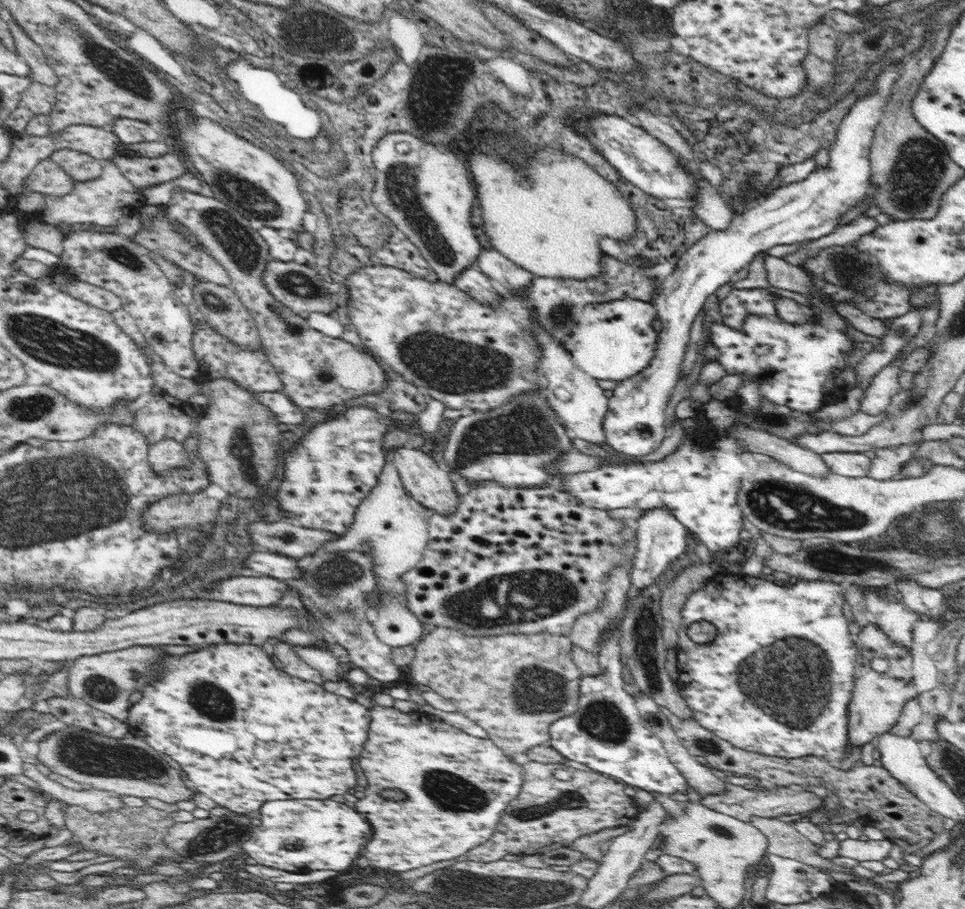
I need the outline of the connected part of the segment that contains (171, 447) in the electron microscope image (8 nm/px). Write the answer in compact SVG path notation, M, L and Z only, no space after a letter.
M162 440L148 448L148 463L156 475L189 466L189 455L176 440Z

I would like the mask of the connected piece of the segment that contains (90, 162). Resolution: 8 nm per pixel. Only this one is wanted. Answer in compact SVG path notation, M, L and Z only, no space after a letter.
M56 150L52 153L51 159L76 181L94 180L103 171L102 160L76 150Z

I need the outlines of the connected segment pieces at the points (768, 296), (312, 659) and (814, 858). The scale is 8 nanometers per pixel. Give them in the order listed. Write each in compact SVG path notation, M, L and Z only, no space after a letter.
M767 288L756 289L732 289L725 299L719 302L720 314L722 322L732 329L741 329L743 322L748 315L758 316L776 316L774 302L778 296Z
M323 642L322 645L327 646L327 649L296 645L294 651L306 664L320 672L326 680L332 682L342 681L345 673L340 668L338 657L340 654L345 654L345 649L338 643Z
M752 816L750 822L768 839L767 852L782 858L794 859L813 867L858 876L852 872L851 868L839 866L832 863L830 859L818 855L816 845L796 831L794 824L785 823L776 818L758 816Z

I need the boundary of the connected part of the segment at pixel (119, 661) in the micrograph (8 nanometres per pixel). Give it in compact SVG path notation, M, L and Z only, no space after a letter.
M132 646L130 648L122 648L112 652L101 652L92 656L80 656L70 663L68 689L70 690L69 696L82 700L90 706L110 714L110 716L126 723L129 709L128 697L132 696L135 691L141 691L151 683L154 683L154 678L158 676L156 671L156 662L160 662L160 658L166 656L164 650L160 647L141 647Z

